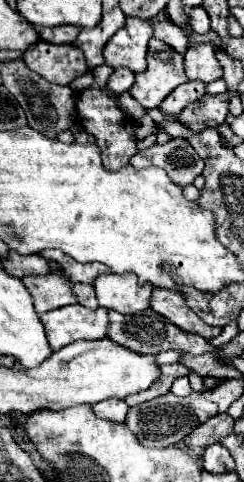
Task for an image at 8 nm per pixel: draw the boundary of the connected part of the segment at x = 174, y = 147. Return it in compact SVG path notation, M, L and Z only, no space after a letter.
M172 138L166 144L152 144L150 148L136 152L136 156L132 156L130 164L134 168L160 166L180 186L194 182L194 178L186 178L186 172L196 176L196 174L202 174L202 170L204 170L202 158L192 148L186 150L184 138Z

